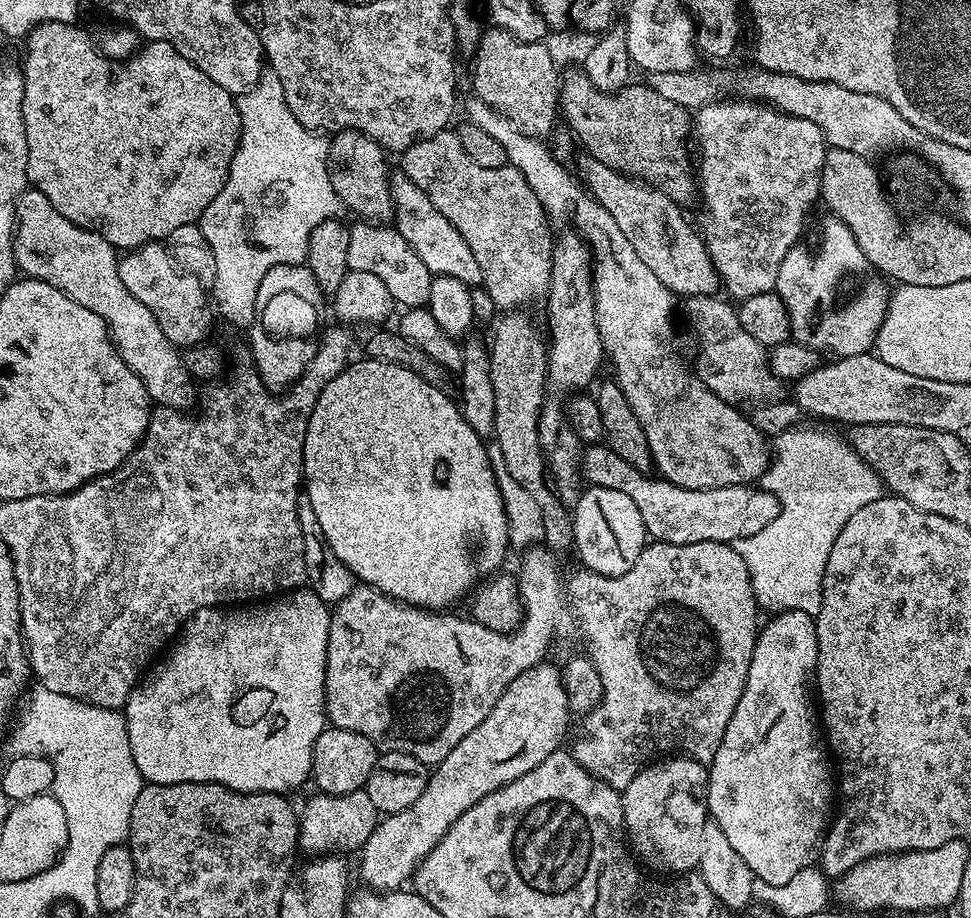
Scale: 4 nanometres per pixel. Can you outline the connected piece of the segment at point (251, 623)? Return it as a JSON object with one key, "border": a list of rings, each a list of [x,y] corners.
{"border":[[[307,587],[277,595],[267,602],[253,603],[251,606],[199,608],[193,616],[188,617],[171,645],[172,653],[160,665],[155,665],[157,668],[153,676],[145,675],[137,683],[136,689],[132,691],[122,709],[122,715],[128,721],[130,750],[145,781],[150,784],[221,784],[235,792],[281,794],[291,793],[291,788],[298,787],[303,780],[307,781],[312,774],[314,742],[318,742],[318,734],[322,734],[326,727],[324,683],[326,642],[330,634],[331,617],[329,605],[324,604],[322,598],[318,598],[318,594],[314,594]]]}

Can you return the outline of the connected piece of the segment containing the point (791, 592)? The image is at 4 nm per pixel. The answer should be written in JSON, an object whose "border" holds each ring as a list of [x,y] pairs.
{"border":[[[797,427],[789,436],[780,434],[775,437],[774,455],[762,477],[764,491],[773,492],[780,503],[778,518],[774,518],[774,522],[770,522],[770,526],[758,534],[735,541],[734,547],[738,554],[742,554],[742,562],[746,562],[756,603],[763,611],[765,608],[768,614],[775,614],[786,610],[802,610],[815,618],[822,606],[824,571],[830,558],[830,546],[834,546],[834,538],[842,534],[842,526],[850,522],[853,514],[858,514],[862,506],[879,498],[882,481],[875,470],[855,452],[840,452],[840,440],[834,433],[824,428],[804,427]]]}

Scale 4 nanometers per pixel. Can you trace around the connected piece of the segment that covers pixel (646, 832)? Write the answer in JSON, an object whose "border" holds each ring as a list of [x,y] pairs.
{"border":[[[672,756],[649,763],[627,784],[621,796],[625,833],[633,853],[642,862],[644,860],[656,870],[670,871],[670,874],[686,874],[699,867],[702,837],[709,817],[708,768],[703,761],[689,756]]]}

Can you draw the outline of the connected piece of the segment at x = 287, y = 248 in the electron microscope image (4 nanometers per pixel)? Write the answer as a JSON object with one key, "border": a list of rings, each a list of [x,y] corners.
{"border":[[[265,71],[257,84],[248,91],[239,93],[236,105],[240,111],[240,141],[236,147],[234,158],[230,162],[230,170],[222,190],[218,190],[214,202],[210,202],[210,206],[206,206],[206,210],[201,214],[198,223],[202,234],[206,234],[210,250],[214,250],[216,277],[210,286],[210,296],[214,301],[215,311],[219,315],[221,312],[234,327],[247,330],[251,328],[256,317],[256,299],[258,298],[258,286],[262,286],[262,278],[266,278],[266,274],[274,266],[305,263],[308,258],[310,234],[314,234],[314,228],[322,226],[322,222],[337,219],[341,215],[342,205],[330,182],[330,174],[328,173],[328,140],[323,135],[311,132],[306,126],[302,126],[302,122],[298,122],[298,118],[294,118],[294,114],[290,114],[290,106],[286,106],[286,98],[282,94],[282,82],[278,82],[275,72]]]}

